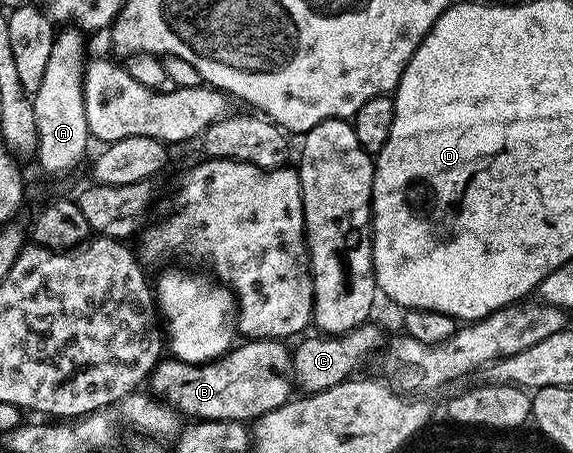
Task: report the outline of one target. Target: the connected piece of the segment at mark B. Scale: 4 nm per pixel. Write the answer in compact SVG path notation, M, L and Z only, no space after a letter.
M246 339L235 344L234 348L229 349L218 360L205 361L202 365L184 363L177 359L163 359L150 372L148 389L159 401L164 401L172 408L177 409L179 414L186 419L250 423L291 400L296 389L292 349L282 339Z

